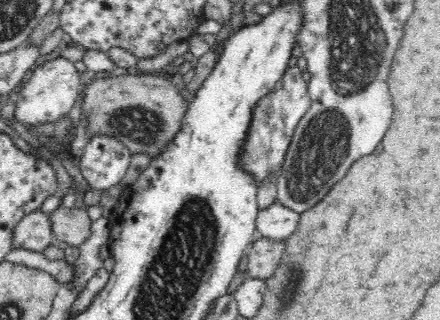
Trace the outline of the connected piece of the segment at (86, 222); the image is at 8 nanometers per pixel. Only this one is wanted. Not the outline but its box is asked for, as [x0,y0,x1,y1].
[52,191,104,247]

